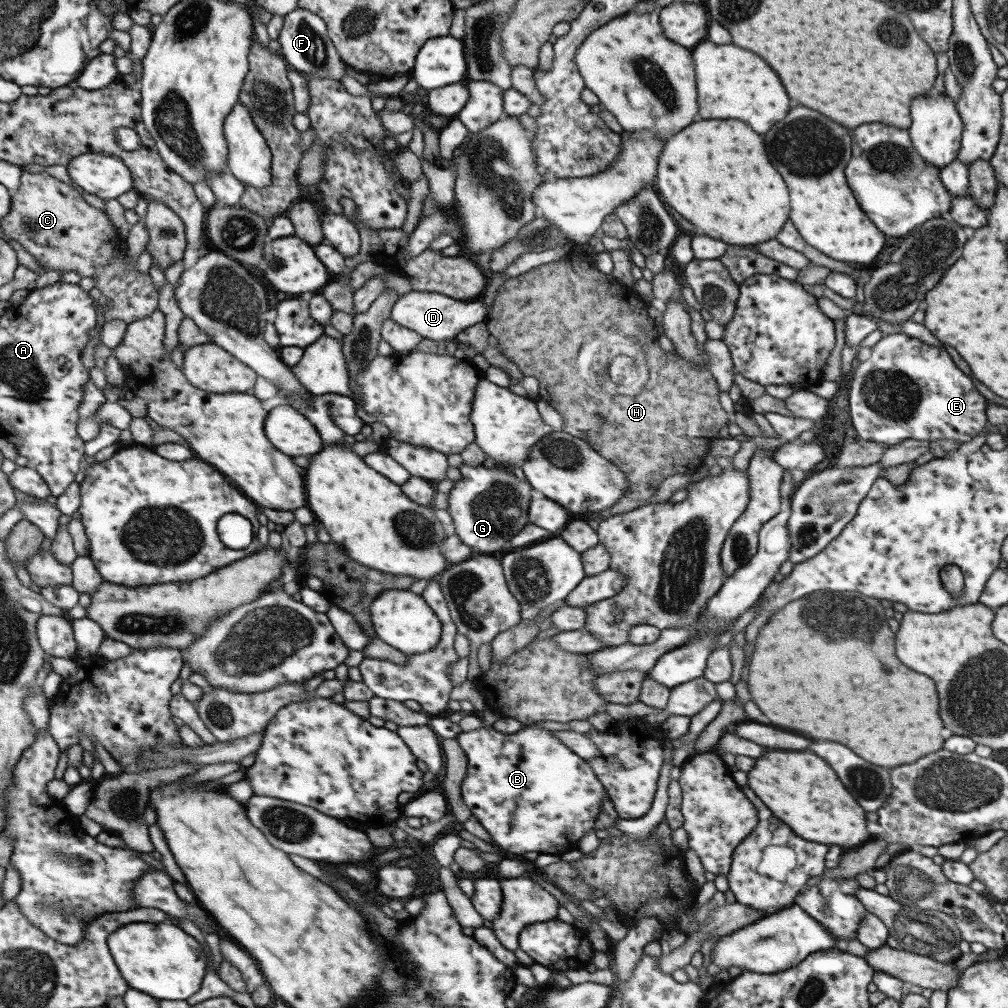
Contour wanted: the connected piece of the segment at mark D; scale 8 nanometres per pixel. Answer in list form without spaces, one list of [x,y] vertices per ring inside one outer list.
[[[410,290],[392,304],[390,310],[391,322],[415,331],[423,339],[439,342],[440,340],[455,340],[465,329],[473,327],[485,320],[487,314],[483,305],[483,292],[474,300],[458,301],[437,293],[426,293],[420,290]]]

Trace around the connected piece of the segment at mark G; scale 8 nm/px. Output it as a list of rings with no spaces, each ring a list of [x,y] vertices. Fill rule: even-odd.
[[[482,464],[457,467],[461,478],[457,479],[447,493],[447,512],[453,521],[455,535],[459,541],[477,552],[497,552],[509,542],[525,524],[527,524],[527,508],[529,508],[529,490],[531,486],[527,481],[517,479],[509,469],[495,465],[486,468]]]

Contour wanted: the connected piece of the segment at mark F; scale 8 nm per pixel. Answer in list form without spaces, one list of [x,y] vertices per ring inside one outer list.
[[[296,6],[283,16],[282,27],[276,40],[280,45],[279,56],[289,68],[299,74],[339,82],[345,76],[345,64],[341,63],[335,47],[329,41],[325,23],[316,14]]]

